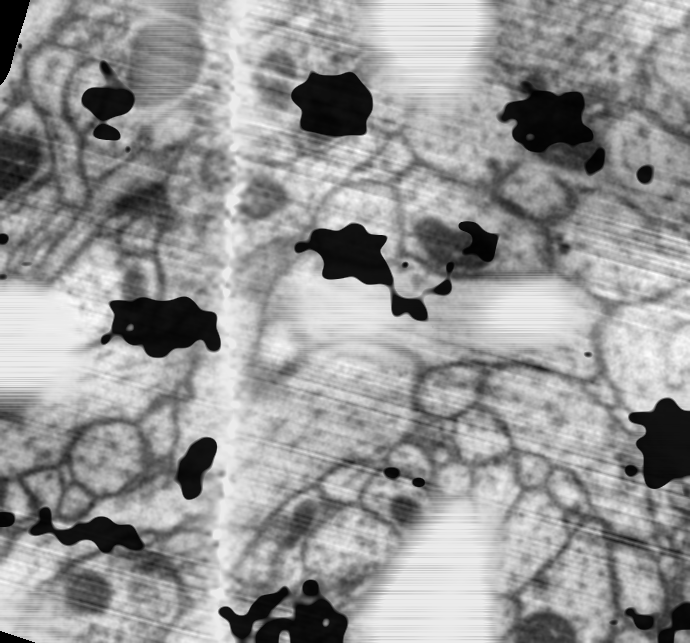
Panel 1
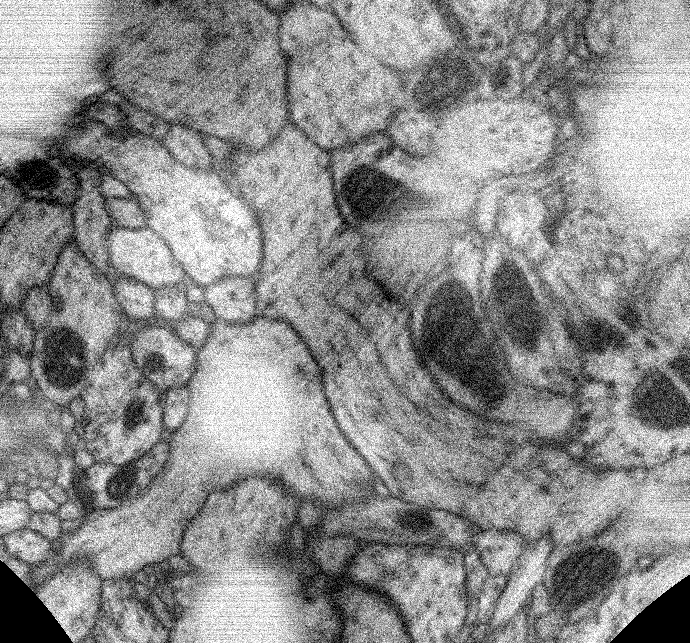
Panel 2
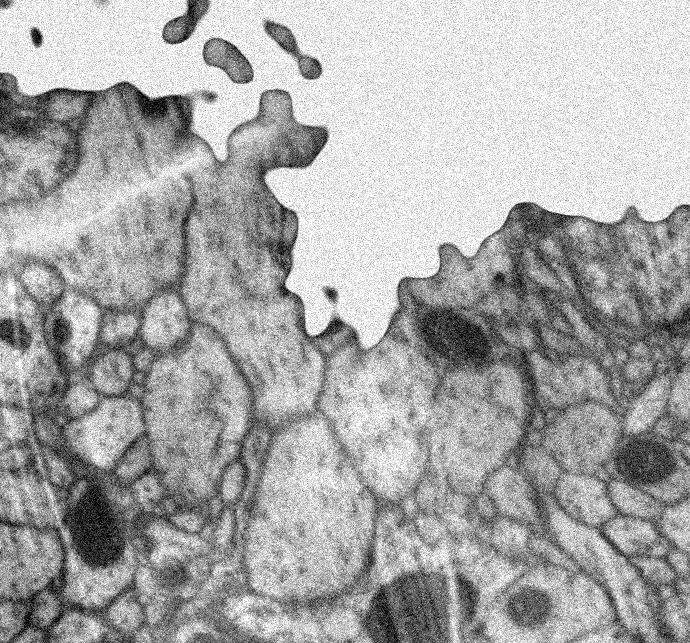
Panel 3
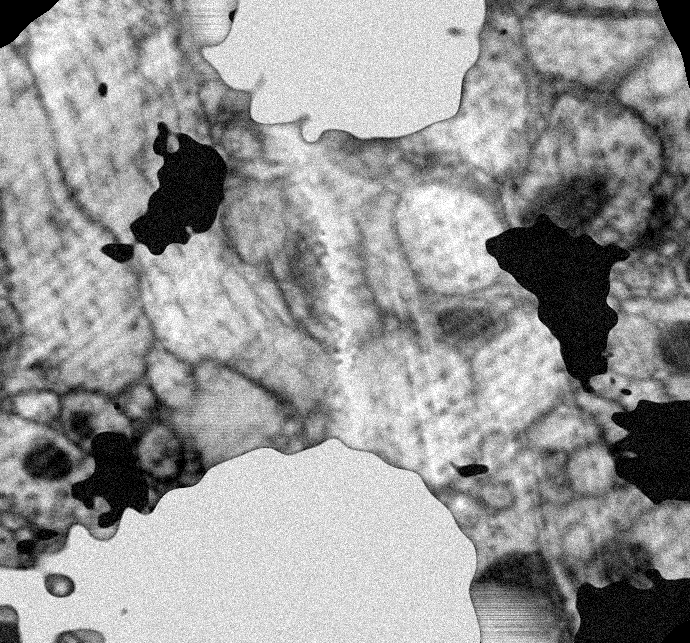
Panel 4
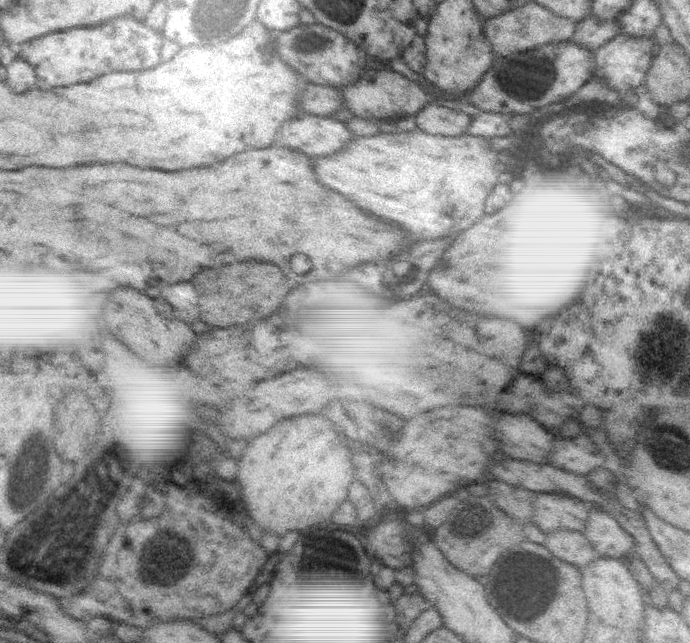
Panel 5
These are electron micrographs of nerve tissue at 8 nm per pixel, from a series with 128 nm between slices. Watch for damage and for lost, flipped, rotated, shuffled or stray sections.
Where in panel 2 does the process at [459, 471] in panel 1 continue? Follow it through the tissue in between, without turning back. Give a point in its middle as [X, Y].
[133, 300]

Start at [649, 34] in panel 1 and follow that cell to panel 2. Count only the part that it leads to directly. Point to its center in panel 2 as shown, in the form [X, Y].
[482, 9]

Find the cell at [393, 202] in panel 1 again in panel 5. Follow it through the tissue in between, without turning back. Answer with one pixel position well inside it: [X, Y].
[249, 289]

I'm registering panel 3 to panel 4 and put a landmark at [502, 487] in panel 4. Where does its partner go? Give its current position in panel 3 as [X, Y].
[432, 506]

